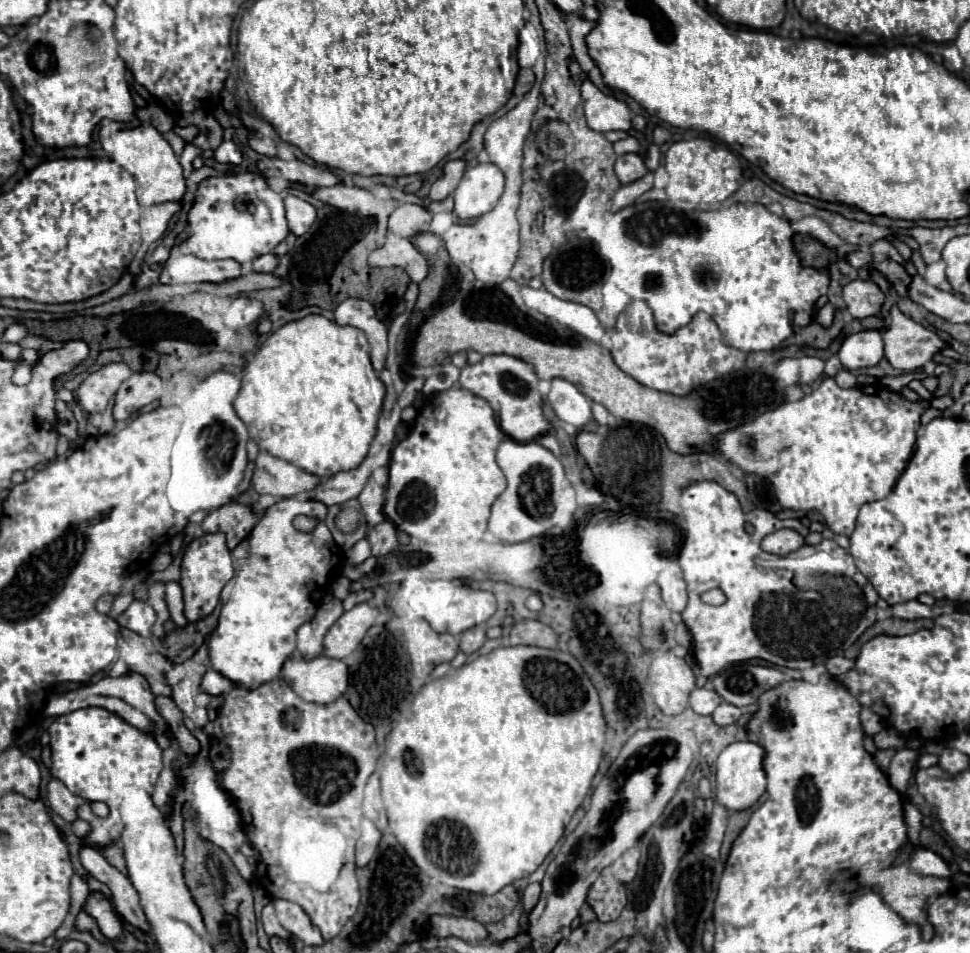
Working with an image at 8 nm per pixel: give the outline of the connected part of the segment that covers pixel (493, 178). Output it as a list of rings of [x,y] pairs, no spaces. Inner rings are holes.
[[[494,163],[468,167],[454,191],[454,213],[460,219],[476,219],[498,203],[504,191],[504,173]]]

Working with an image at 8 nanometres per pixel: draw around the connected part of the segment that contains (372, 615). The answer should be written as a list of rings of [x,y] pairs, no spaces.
[[[358,603],[330,627],[324,637],[324,655],[332,659],[346,659],[356,651],[366,631],[374,625],[378,611],[368,603]]]

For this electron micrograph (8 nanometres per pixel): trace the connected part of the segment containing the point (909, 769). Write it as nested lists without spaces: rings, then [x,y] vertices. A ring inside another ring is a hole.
[[[908,747],[898,749],[892,763],[890,763],[890,767],[888,767],[888,771],[886,771],[892,787],[898,789],[900,793],[904,793],[908,789],[908,781],[910,781],[912,773],[914,773],[916,759],[918,759],[916,749],[908,749]]]

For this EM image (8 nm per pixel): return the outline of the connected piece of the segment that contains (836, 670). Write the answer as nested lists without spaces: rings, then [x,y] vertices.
[[[830,657],[826,661],[826,669],[830,671],[830,675],[838,677],[842,673],[848,673],[850,669],[854,667],[854,661],[852,659],[846,659],[846,657]]]

